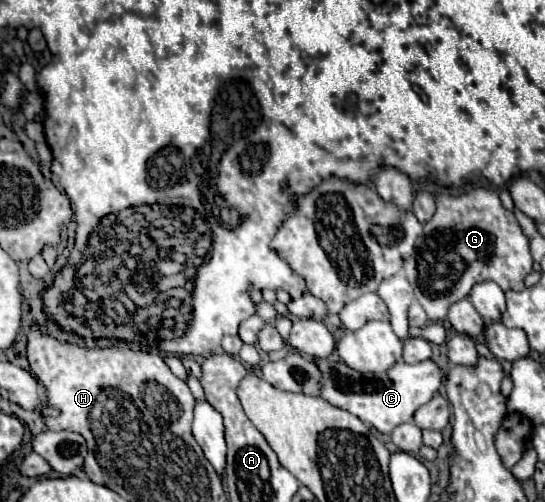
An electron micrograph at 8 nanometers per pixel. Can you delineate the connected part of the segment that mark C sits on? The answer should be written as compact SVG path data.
M336 356L318 358L314 362L322 370L322 384L324 384L322 396L330 404L352 412L362 422L370 424L372 428L376 428L378 432L384 432L384 434L390 434L392 428L402 422L410 422L414 412L422 404L430 402L430 398L434 398L434 394L438 394L442 382L444 382L444 374L434 360L426 360L426 362L418 362L418 364L398 362L382 376L378 376L378 374L364 376L364 374L348 368Z

